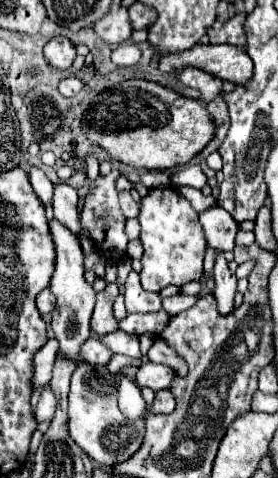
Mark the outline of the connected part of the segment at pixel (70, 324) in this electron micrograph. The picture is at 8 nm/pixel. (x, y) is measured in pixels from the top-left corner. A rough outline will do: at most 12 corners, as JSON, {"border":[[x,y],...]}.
{"border":[[50,222],[56,296],[50,326],[58,354],[86,364],[96,292],[84,280],[80,242]]}

